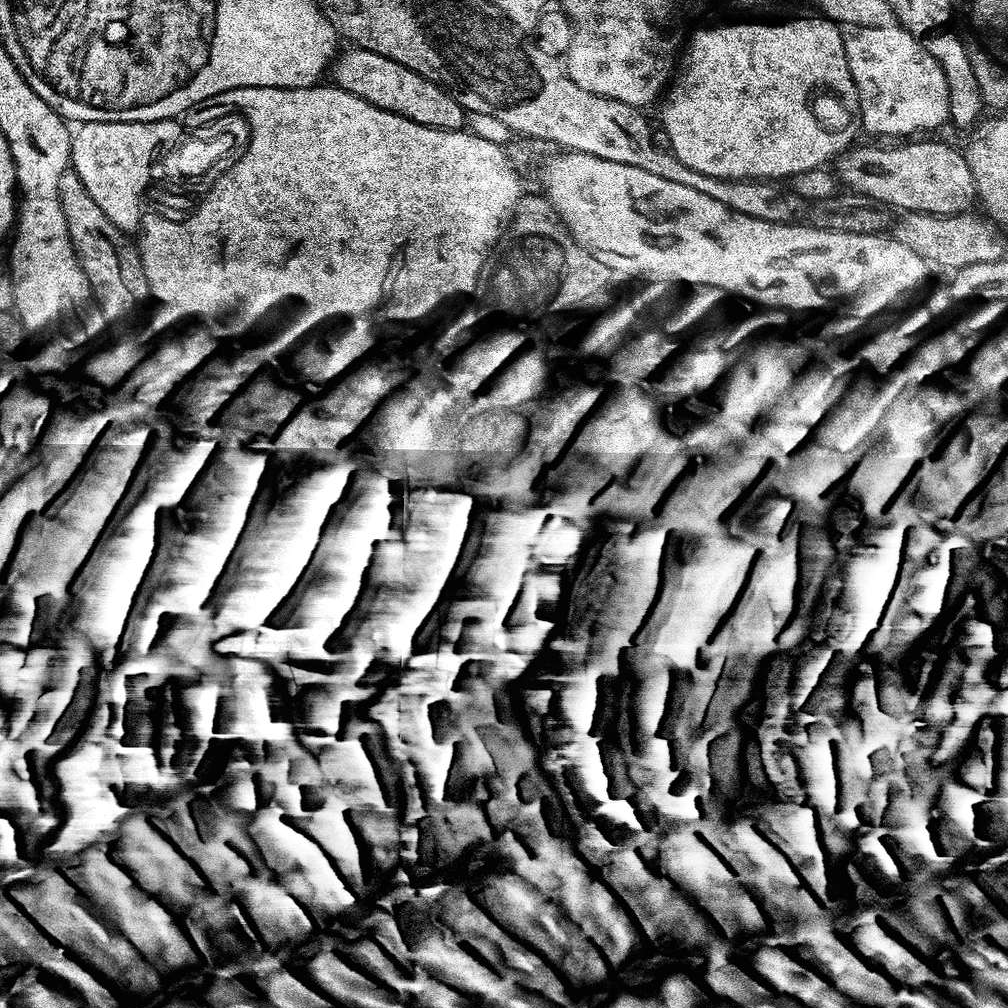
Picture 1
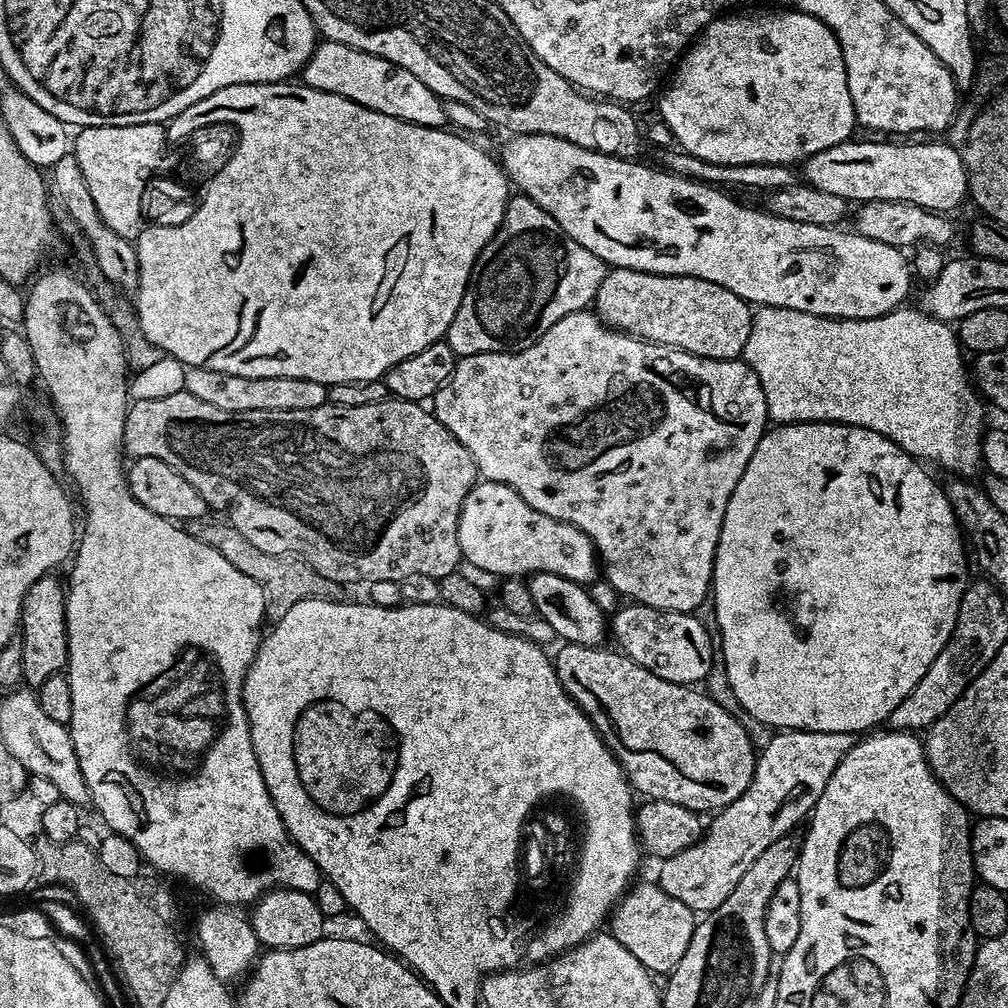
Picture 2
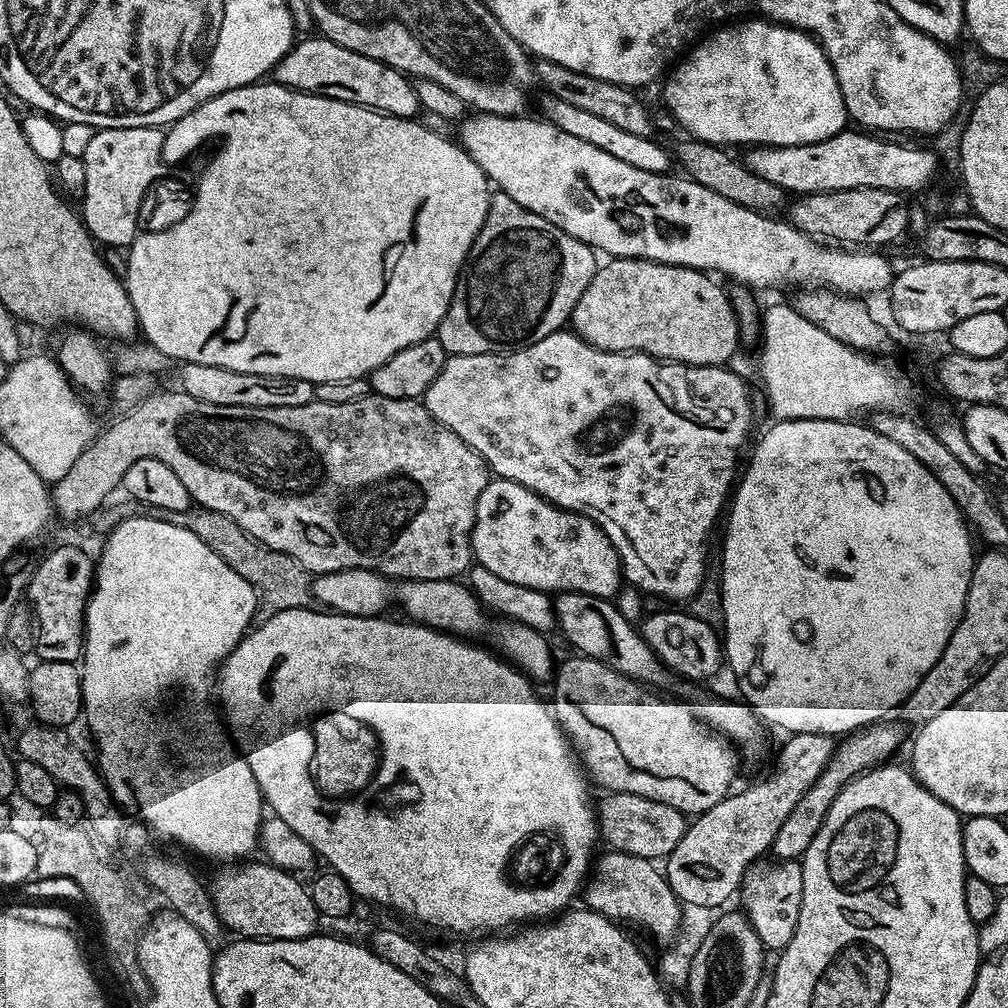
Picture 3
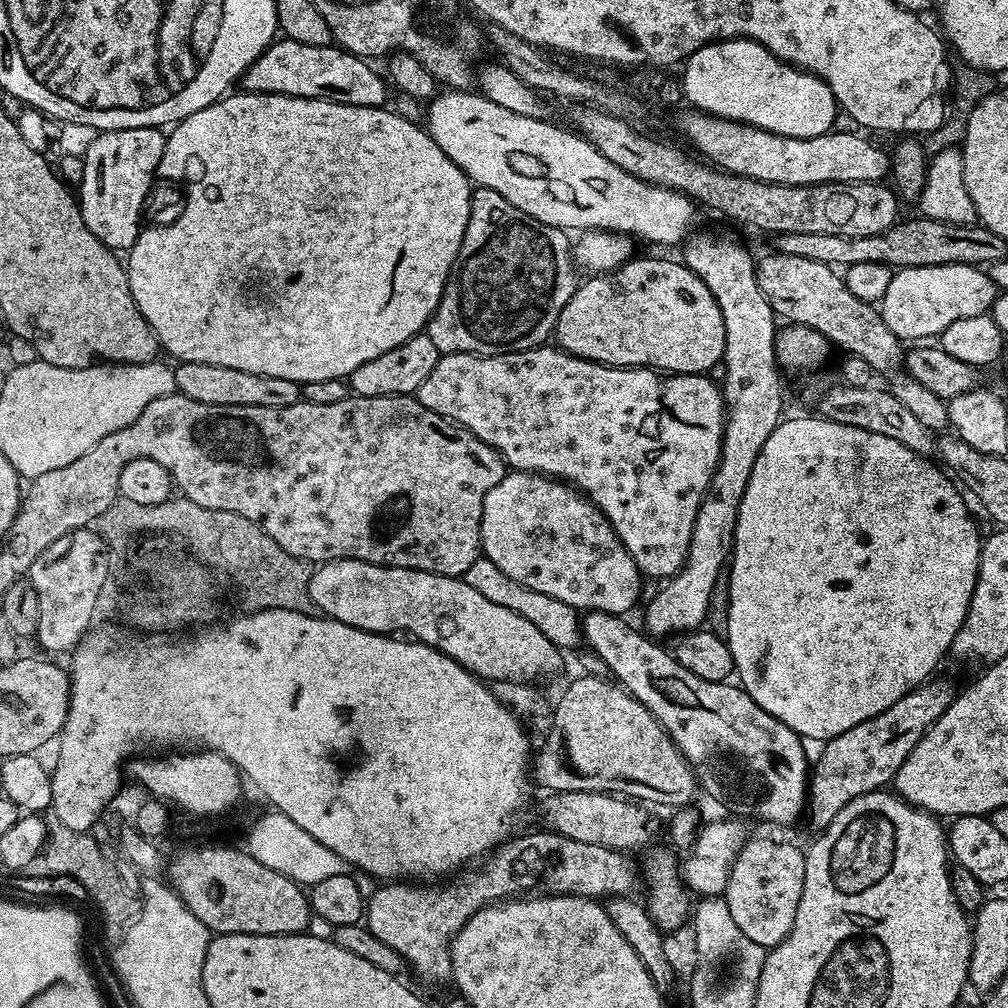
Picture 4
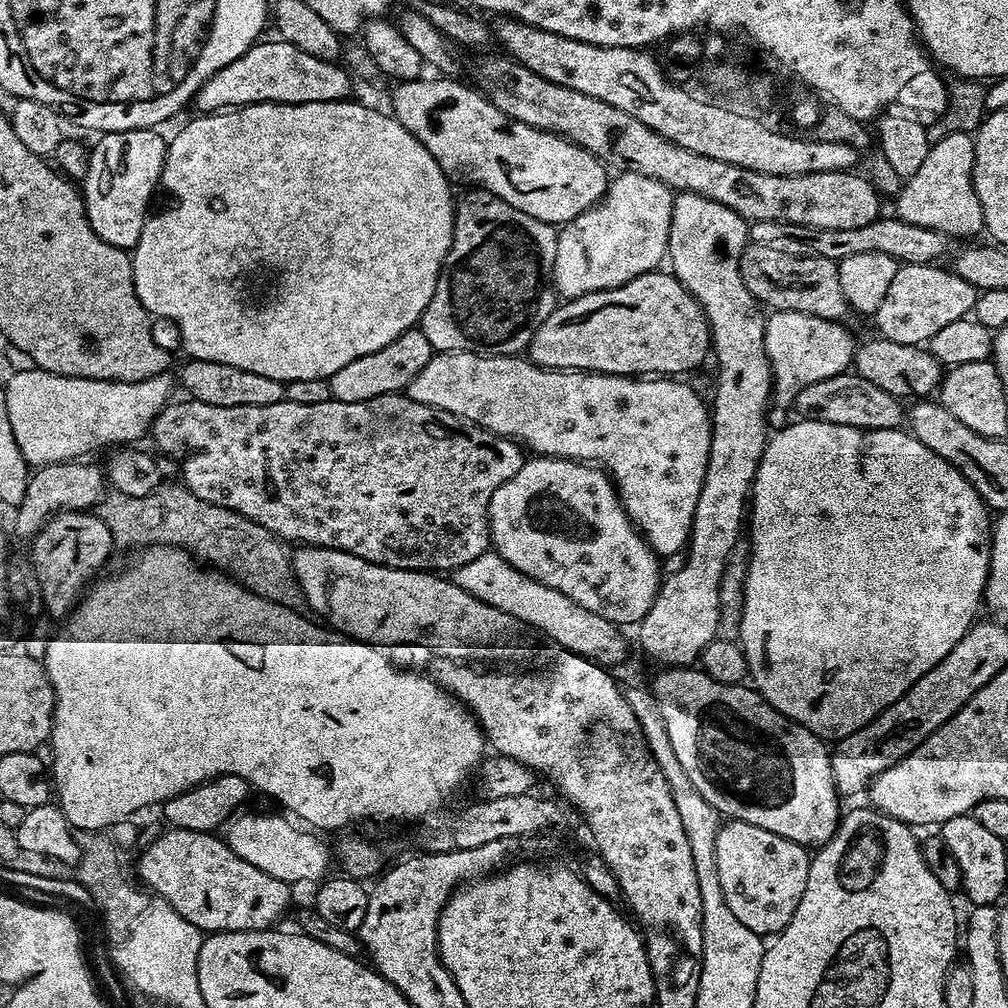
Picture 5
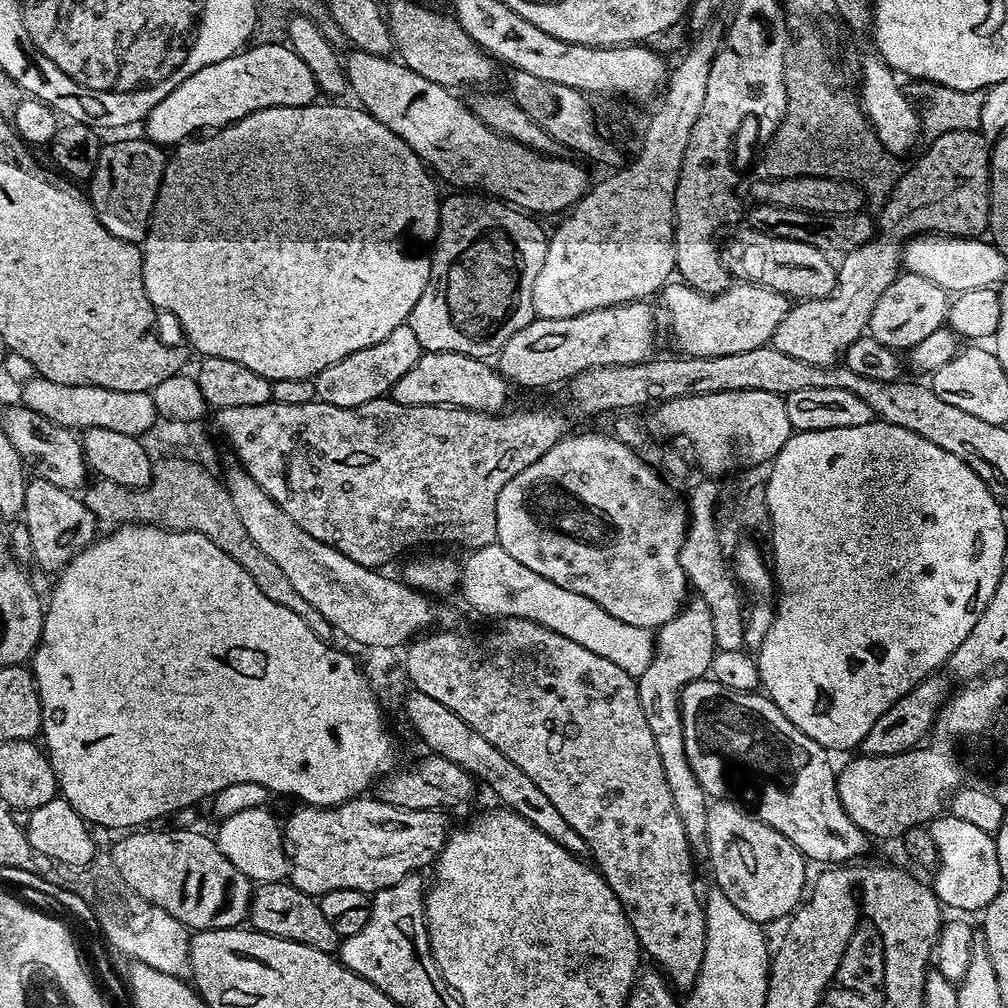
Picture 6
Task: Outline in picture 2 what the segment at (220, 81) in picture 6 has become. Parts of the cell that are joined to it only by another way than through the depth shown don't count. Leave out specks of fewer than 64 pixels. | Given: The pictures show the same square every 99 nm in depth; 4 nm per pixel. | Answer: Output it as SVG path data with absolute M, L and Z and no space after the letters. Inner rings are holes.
M333 40L317 43L308 63L302 69L302 80L309 88L344 96L347 100L353 100L356 104L390 118L427 128L444 128L446 124L444 101L432 93L426 82L414 78L410 70L394 66L394 62L386 62L386 58L342 46Z

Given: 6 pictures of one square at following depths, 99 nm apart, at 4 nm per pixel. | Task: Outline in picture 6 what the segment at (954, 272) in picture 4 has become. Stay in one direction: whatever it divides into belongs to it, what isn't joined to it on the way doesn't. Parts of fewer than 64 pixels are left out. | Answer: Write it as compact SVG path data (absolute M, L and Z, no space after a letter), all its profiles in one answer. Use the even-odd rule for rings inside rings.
M904 272L897 275L892 281L892 285L878 298L878 306L874 306L874 314L870 314L868 332L878 342L897 350L907 350L918 346L922 338L929 334L934 334L934 330L945 327L948 319L948 305L950 303L949 293L943 292L937 284L929 282L926 278L918 278L918 274Z

